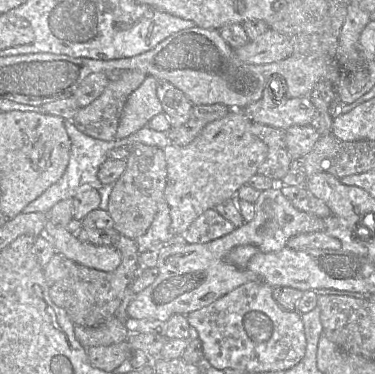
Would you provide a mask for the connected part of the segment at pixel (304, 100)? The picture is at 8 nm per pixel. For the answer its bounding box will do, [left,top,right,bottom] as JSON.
[242,78,317,130]

